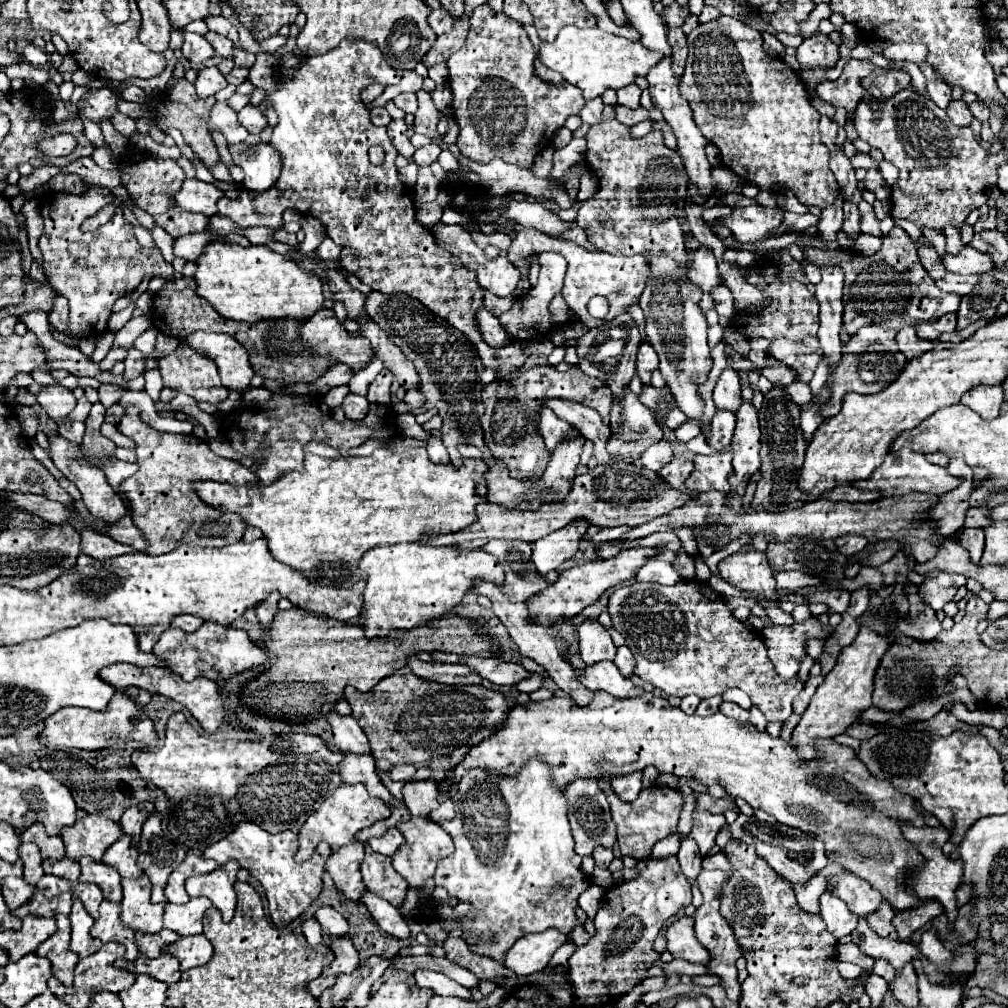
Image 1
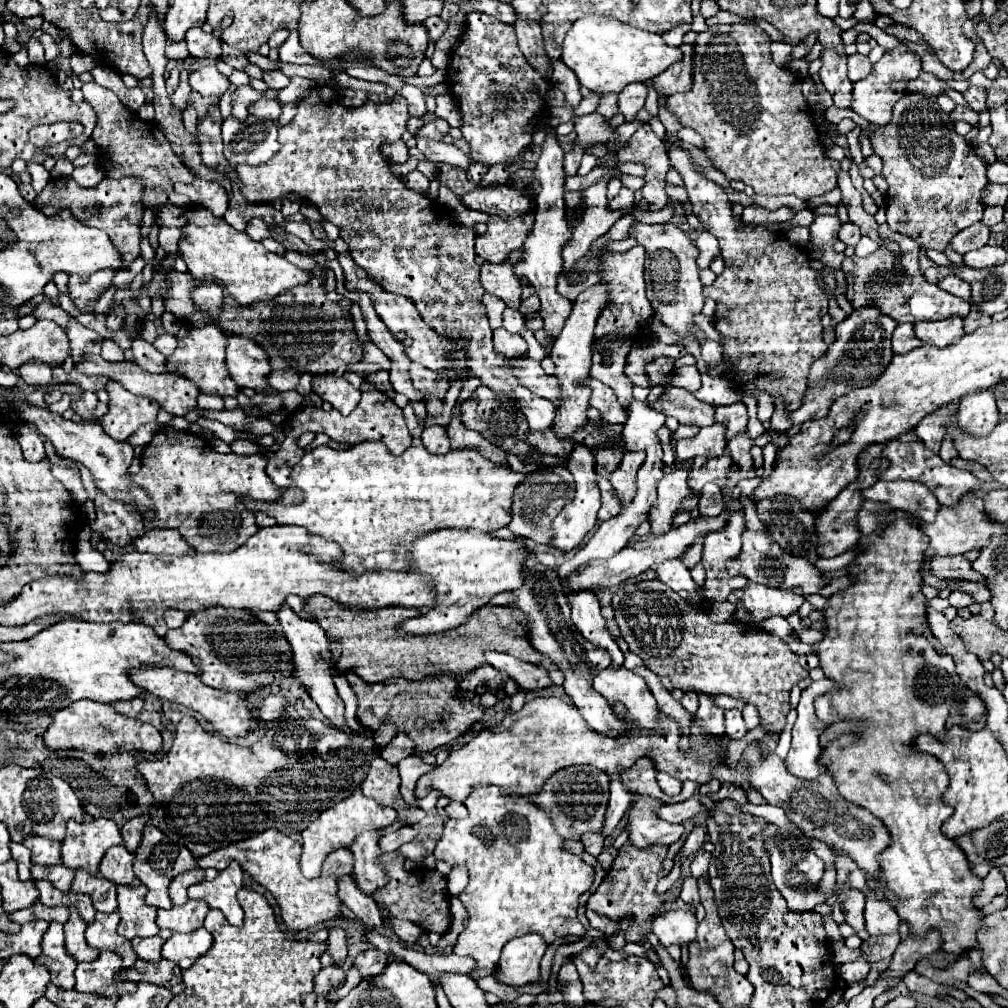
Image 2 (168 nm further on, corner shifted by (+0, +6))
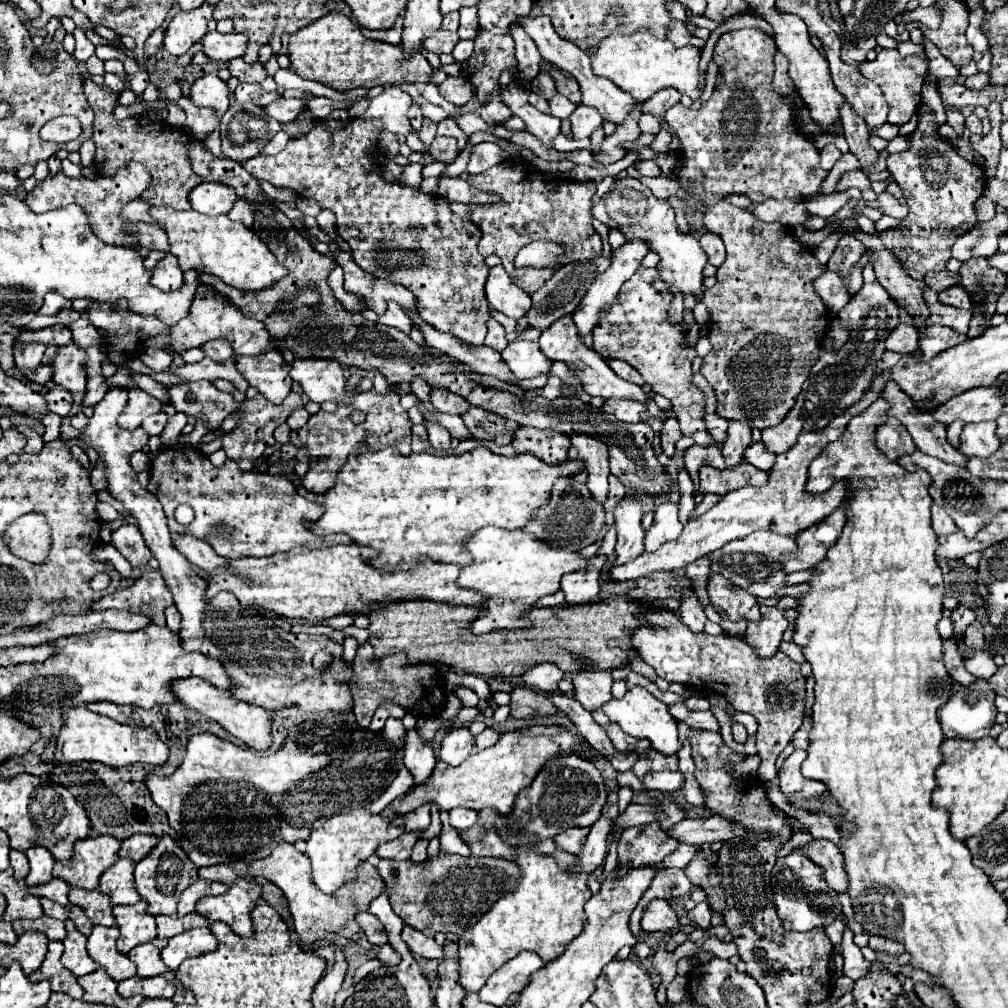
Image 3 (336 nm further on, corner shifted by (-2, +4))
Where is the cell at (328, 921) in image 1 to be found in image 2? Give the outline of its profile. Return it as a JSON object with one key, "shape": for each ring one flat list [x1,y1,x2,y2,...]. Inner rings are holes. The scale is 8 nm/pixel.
{"shape":[[334,926,330,930,330,938,328,938,328,952,332,954,332,960,336,964,342,964,346,954,348,954,348,944,346,944,346,930]]}

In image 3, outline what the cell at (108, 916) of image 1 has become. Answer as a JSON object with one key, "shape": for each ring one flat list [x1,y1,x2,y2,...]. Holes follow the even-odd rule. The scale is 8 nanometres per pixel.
{"shape":[[94,926,88,938,88,954,92,960,104,966,104,970,110,974,112,980,122,982,136,976,136,966,128,956,116,950,116,940,118,940,116,926,110,928]]}

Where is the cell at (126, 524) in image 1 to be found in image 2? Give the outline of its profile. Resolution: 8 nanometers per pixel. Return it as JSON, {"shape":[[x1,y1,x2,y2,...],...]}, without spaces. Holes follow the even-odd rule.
{"shape":[[146,530,140,538,134,538,134,548,138,552,150,552,150,554,194,554,194,550,182,542,180,532,174,530]]}

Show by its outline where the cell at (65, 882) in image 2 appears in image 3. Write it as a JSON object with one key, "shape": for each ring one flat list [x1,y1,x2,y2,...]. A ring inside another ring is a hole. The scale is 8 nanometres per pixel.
{"shape":[[52,878,48,884,44,886,32,886,28,888,28,892,32,896,38,896,38,898,52,898,54,902,58,902,60,906,68,906,68,890,70,886,66,882,60,882,58,878]]}

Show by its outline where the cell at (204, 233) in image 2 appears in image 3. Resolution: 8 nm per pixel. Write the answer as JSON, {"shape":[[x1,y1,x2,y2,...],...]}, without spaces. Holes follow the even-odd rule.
{"shape":[[152,206,152,218,160,228,164,228,170,244,170,254,178,258,180,270,186,272,196,268,206,274,214,274,226,284,240,290,262,290,272,286,278,278,286,274,274,254,256,238,256,234,246,228,242,222,232,222,226,214,222,216,204,216,196,210,174,210,168,206]]}

